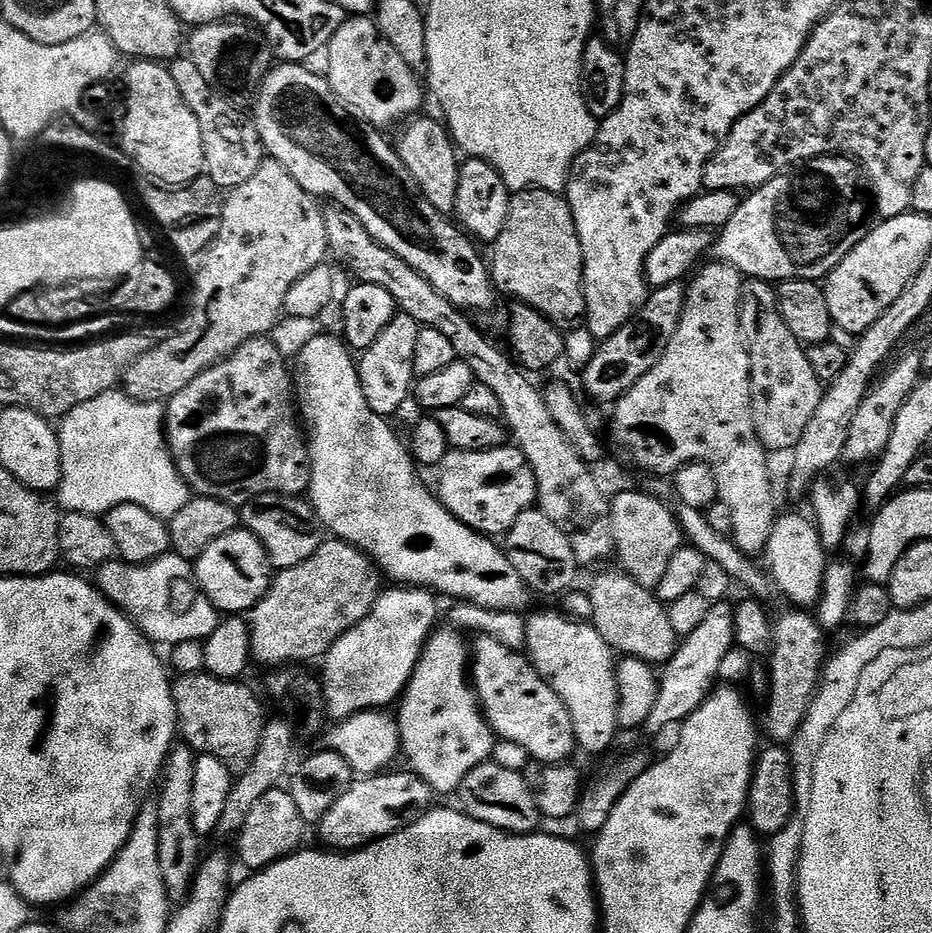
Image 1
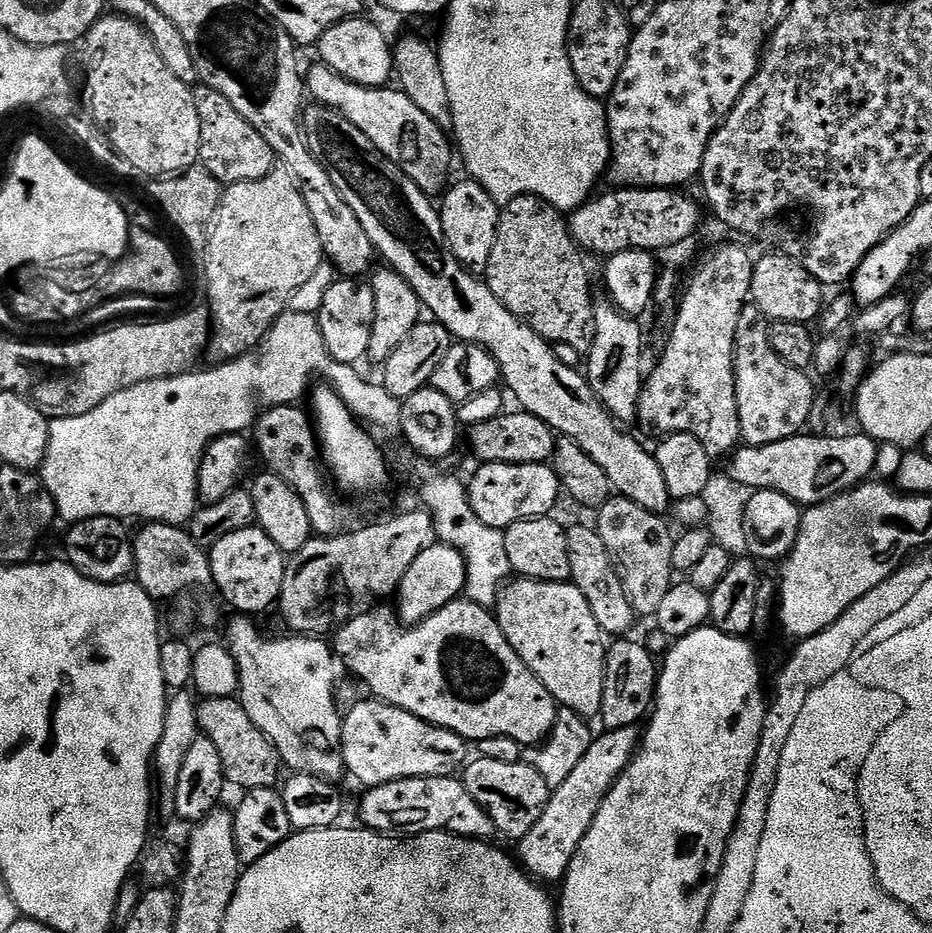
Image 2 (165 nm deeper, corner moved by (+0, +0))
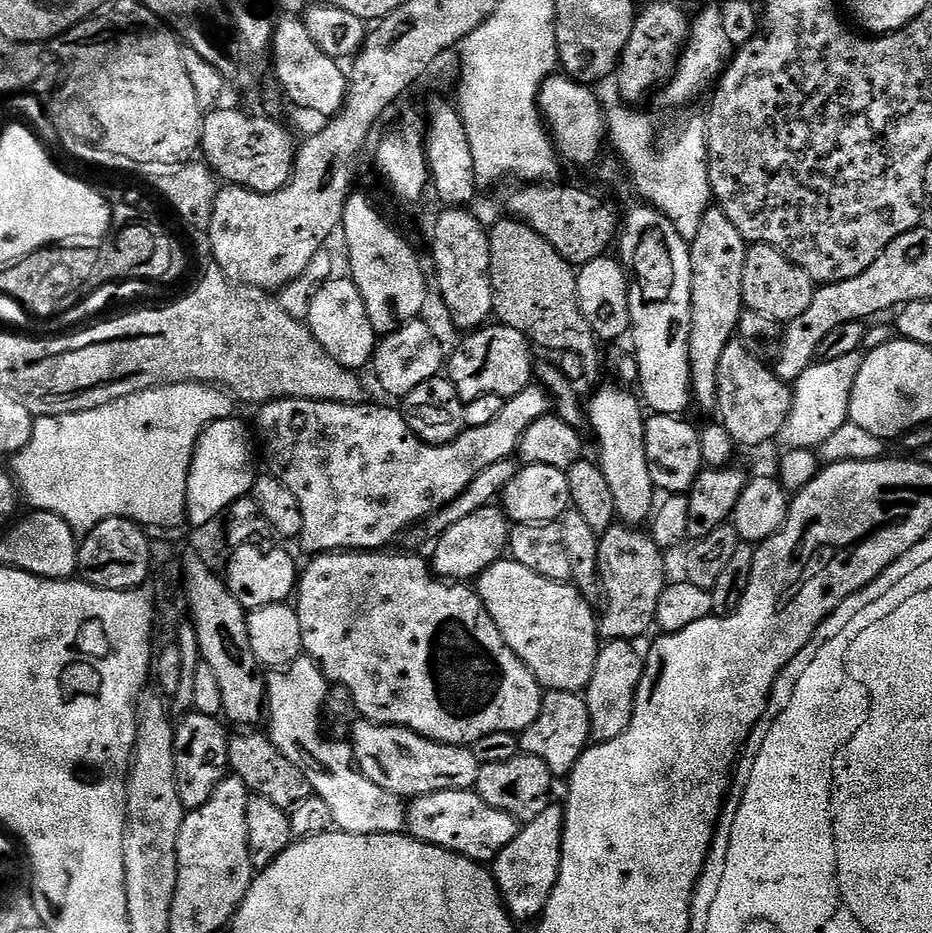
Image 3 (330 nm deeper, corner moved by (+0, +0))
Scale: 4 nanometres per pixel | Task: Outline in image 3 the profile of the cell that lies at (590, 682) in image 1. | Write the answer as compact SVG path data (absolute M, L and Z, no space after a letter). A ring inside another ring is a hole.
M501 558L491 564L475 581L474 588L490 618L494 618L494 626L498 626L506 646L510 646L510 650L514 650L518 659L532 671L541 689L583 693L590 682L590 674L594 674L594 662L602 647L598 616L588 605L591 604L589 597L583 596L571 583L559 584L550 578L542 578L542 574L526 570L526 566L511 558Z

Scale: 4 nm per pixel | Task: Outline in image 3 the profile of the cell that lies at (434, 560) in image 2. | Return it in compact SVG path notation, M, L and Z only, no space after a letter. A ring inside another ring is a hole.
M489 506L474 510L470 518L454 522L435 541L436 549L430 555L430 567L437 577L451 578L456 582L472 582L486 571L491 564L505 555L508 546L510 521L499 507Z

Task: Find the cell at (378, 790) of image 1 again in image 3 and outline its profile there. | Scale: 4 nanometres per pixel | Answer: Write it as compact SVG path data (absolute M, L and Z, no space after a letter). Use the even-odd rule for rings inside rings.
M438 790L434 794L411 797L406 804L407 835L471 860L495 860L502 849L514 842L520 829L514 817L490 806L475 790Z

